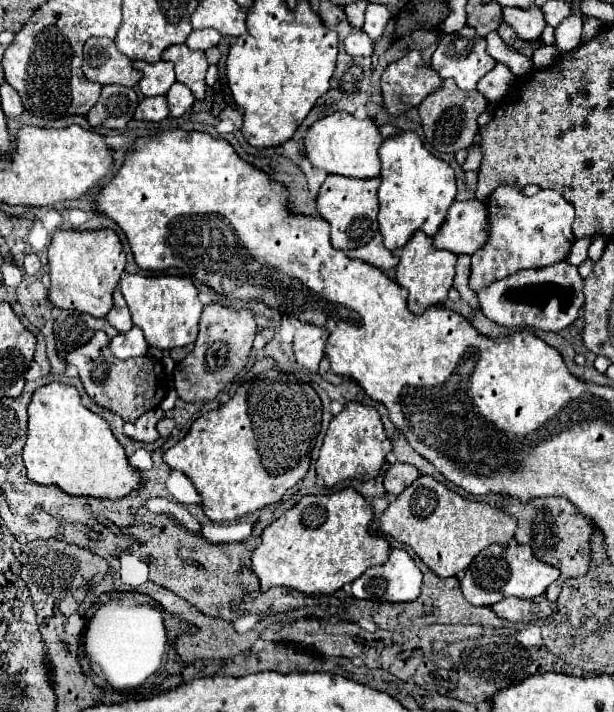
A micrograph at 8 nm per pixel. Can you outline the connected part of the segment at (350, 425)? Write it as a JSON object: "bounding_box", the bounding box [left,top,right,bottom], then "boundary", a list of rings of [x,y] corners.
{"bounding_box":[316,402,392,488],"boundary":[[[350,402],[344,410],[332,418],[328,432],[324,436],[324,444],[320,448],[320,456],[316,460],[316,474],[324,480],[324,486],[332,488],[342,480],[358,478],[358,480],[372,480],[378,476],[386,454],[392,450],[392,442],[388,440],[380,414],[376,408],[362,406]]]}

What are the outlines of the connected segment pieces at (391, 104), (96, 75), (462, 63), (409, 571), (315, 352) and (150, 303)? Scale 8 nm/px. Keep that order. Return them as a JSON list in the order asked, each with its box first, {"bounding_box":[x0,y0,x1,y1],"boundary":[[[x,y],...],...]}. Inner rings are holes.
[{"bounding_box":[382,50,442,116],"boundary":[[[412,50],[398,62],[392,62],[382,74],[382,100],[390,116],[418,106],[428,94],[440,88],[442,78],[424,64],[422,52]]]},{"bounding_box":[84,38,142,86],"boundary":[[[88,38],[84,44],[84,76],[96,84],[136,86],[142,78],[134,70],[132,60],[126,58],[110,38]]]},{"bounding_box":[432,26,494,90],"boundary":[[[470,26],[440,38],[432,54],[432,68],[446,80],[454,78],[460,90],[476,88],[478,80],[494,68],[494,58],[486,52],[486,40],[476,38]]]},{"bounding_box":[352,550,422,602],"boundary":[[[392,550],[390,558],[382,566],[368,568],[360,578],[352,582],[352,594],[362,600],[380,600],[380,602],[412,602],[420,594],[422,584],[422,572],[414,564],[412,556],[406,550]]]},{"bounding_box":[292,320,328,374],"boundary":[[[292,320],[292,324],[294,324],[294,358],[300,366],[316,374],[318,364],[324,356],[328,330],[312,324],[302,324],[298,320]]]},{"bounding_box":[120,274,202,350],"boundary":[[[124,274],[120,280],[122,296],[130,308],[132,322],[144,332],[148,346],[160,350],[172,350],[178,346],[192,344],[198,334],[198,318],[202,314],[202,304],[198,300],[198,290],[190,278],[182,276],[138,276]]]}]

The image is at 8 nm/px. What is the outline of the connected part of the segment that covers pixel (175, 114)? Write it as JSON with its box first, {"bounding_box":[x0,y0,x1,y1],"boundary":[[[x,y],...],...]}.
{"bounding_box":[166,82,194,118],"boundary":[[[176,82],[170,90],[168,90],[168,94],[166,94],[166,98],[168,98],[168,106],[170,106],[170,116],[172,118],[180,118],[192,104],[194,104],[194,96],[192,96],[192,92],[184,86],[184,84],[180,84],[180,82]]]}

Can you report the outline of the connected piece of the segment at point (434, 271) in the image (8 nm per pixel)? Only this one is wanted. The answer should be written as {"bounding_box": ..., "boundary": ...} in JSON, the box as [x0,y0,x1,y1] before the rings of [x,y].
{"bounding_box":[394,232,456,314],"boundary":[[[416,232],[402,248],[394,250],[400,258],[396,266],[396,282],[408,290],[408,308],[414,314],[422,314],[432,304],[442,304],[448,298],[448,290],[452,288],[454,280],[454,266],[456,254],[448,250],[438,250],[432,246],[432,238],[424,232]]]}

